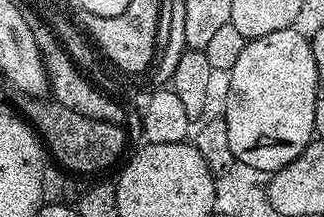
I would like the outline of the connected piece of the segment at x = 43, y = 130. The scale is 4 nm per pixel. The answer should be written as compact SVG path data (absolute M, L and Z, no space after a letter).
M19 95L17 111L32 125L40 137L45 151L57 167L71 173L102 172L110 168L122 156L126 148L126 128L121 124L104 122L96 118L84 118L76 110L59 104L53 98L31 98Z

